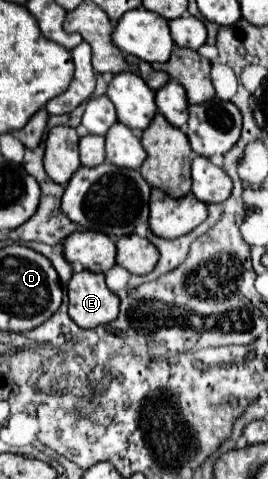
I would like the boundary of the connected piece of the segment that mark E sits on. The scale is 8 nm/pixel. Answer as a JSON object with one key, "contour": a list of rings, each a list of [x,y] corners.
{"contour":[[[82,270],[76,272],[68,286],[70,318],[82,328],[94,328],[116,320],[120,300],[108,290],[104,274]]]}

